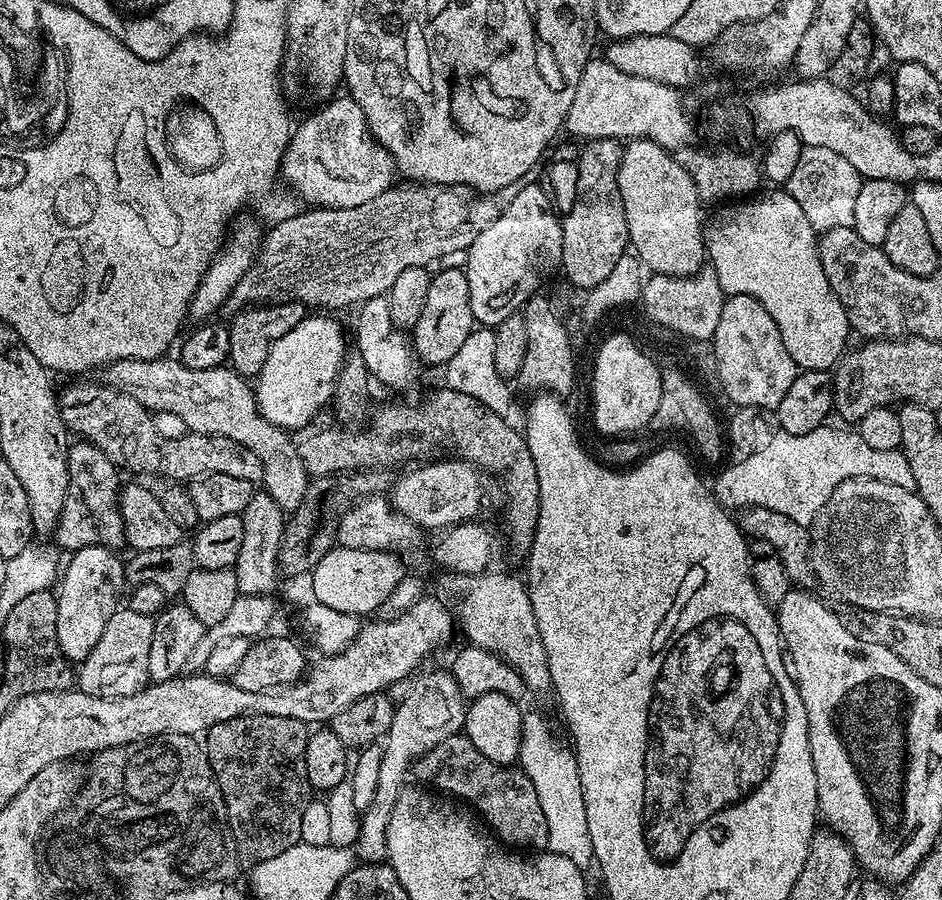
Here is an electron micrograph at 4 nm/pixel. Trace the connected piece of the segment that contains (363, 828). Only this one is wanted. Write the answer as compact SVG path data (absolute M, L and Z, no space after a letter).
M451 671L428 672L425 676L419 676L407 685L408 693L394 707L390 730L382 741L378 786L374 791L374 798L361 813L360 833L354 849L357 857L366 864L383 864L388 859L386 830L390 826L390 814L394 814L394 802L398 802L409 783L416 761L434 746L438 746L442 738L461 735L464 730L466 697Z

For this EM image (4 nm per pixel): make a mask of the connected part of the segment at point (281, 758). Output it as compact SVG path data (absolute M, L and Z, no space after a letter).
M239 716L238 718L230 718L230 722L218 722L214 726L210 726L206 735L202 740L202 747L208 754L208 761L212 767L212 772L216 775L218 786L224 795L226 802L226 821L228 829L232 831L232 841L236 844L236 854L240 857L241 865L253 866L260 862L264 862L268 858L277 857L282 850L287 850L290 846L294 846L300 842L302 834L302 813L306 810L310 797L313 795L313 788L306 778L306 742L308 741L309 725L303 724L301 720L294 718L282 718L281 716Z

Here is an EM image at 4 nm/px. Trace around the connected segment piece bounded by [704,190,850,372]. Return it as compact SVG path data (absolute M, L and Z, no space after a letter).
M768 191L772 192L765 196L753 195L743 202L729 203L728 213L705 227L704 247L710 267L718 274L720 289L728 296L749 296L766 306L766 314L774 318L782 334L782 342L797 369L813 368L819 372L835 369L849 347L850 329L846 310L842 302L838 302L838 294L834 294L826 278L826 270L822 270L818 231L788 192Z

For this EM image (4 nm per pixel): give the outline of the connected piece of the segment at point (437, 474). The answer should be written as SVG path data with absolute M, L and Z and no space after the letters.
M444 458L448 460L436 460L433 459L431 462L421 463L419 466L421 468L416 468L413 472L408 472L405 476L397 475L395 477L394 483L390 489L390 503L396 511L402 513L406 518L410 518L410 522L414 522L420 527L421 530L428 530L428 528L441 528L441 530L447 530L457 524L466 524L477 519L476 516L480 511L484 508L484 480L486 481L485 473L481 472L479 468L476 467L475 464L467 464L466 461L459 458Z

